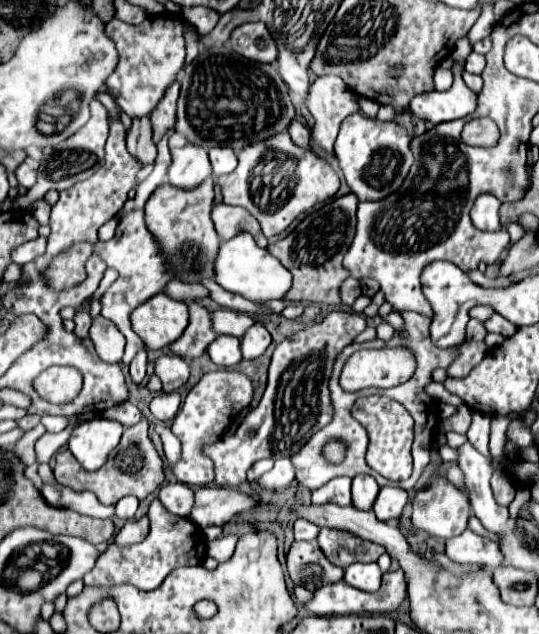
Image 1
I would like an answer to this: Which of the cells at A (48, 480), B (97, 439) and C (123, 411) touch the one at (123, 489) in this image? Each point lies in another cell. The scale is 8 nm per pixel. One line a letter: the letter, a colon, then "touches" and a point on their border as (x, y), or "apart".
A: touches (54, 477)
B: touches (103, 464)
C: touches (134, 424)

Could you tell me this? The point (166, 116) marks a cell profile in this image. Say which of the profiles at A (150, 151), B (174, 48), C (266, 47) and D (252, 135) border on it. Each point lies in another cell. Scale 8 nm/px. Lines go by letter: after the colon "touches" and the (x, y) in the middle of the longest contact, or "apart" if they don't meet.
A: touches (152, 129)
B: touches (160, 97)
C: apart
D: touches (176, 102)

